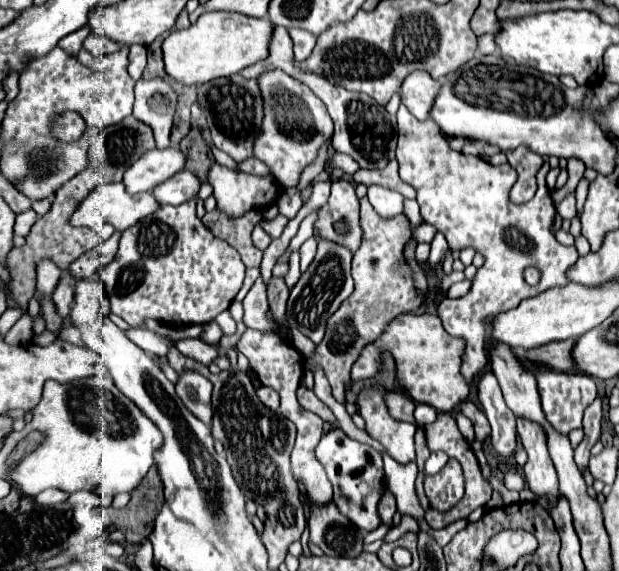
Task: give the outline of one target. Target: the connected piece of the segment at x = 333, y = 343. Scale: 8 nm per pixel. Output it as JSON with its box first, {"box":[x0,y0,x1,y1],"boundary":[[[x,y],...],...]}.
{"box":[308,198,422,404],"boundary":[[[362,198],[360,208],[360,224],[362,224],[362,244],[352,260],[352,278],[356,282],[356,288],[352,296],[342,304],[342,308],[328,320],[326,336],[316,346],[314,354],[308,358],[310,368],[320,366],[330,382],[334,398],[344,404],[346,384],[350,382],[350,368],[360,356],[362,348],[370,344],[374,338],[378,338],[386,324],[394,320],[400,314],[414,312],[422,304],[422,296],[418,296],[412,280],[412,270],[406,264],[406,258],[402,254],[404,244],[410,240],[412,228],[404,214],[384,220],[380,218],[374,208],[370,206],[368,198]]]}

